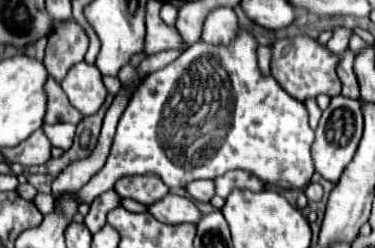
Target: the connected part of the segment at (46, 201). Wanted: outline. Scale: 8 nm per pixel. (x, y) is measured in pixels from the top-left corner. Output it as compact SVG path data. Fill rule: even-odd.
M37 194L33 202L35 202L35 206L39 208L39 212L41 212L43 216L47 216L49 212L53 212L53 202L55 202L55 198L53 198L51 194Z

